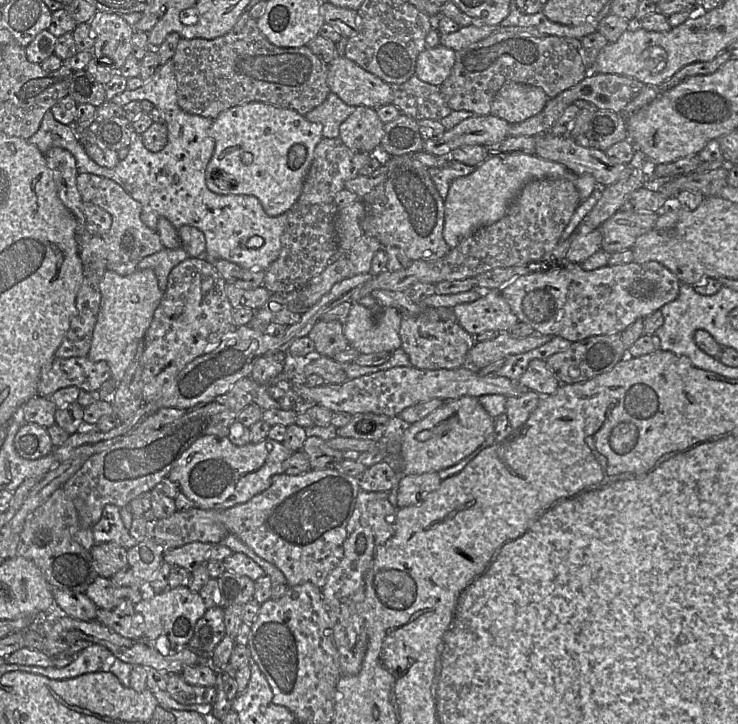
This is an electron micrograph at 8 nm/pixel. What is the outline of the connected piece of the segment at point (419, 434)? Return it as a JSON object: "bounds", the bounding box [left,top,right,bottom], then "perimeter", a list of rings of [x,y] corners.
{"bounds":[400,396,494,476],"perimeter":[[[464,396],[445,403],[419,422],[411,424],[400,441],[400,476],[439,472],[469,456],[494,432],[494,419],[478,398]]]}

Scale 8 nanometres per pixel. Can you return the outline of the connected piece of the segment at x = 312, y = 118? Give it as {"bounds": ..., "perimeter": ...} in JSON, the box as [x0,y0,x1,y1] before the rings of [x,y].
{"bounds":[304,92,356,138],"perimeter":[[[330,92],[323,103],[304,116],[308,121],[322,125],[323,138],[337,138],[340,125],[355,109],[356,107],[345,104],[336,94]]]}

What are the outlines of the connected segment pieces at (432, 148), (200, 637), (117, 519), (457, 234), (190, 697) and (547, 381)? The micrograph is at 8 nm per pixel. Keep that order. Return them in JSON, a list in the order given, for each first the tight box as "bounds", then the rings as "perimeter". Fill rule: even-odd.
[{"bounds":[422,115,510,157],"perimeter":[[[494,115],[469,117],[438,140],[424,141],[422,151],[437,157],[448,157],[457,148],[469,145],[491,145],[509,136],[510,124]]]},{"bounds":[187,607,225,656],"perimeter":[[[213,607],[207,609],[196,623],[192,638],[187,647],[197,655],[210,656],[225,634],[224,609]]]},{"bounds":[92,504,138,550],"perimeter":[[[113,504],[104,506],[101,518],[93,526],[92,531],[95,544],[114,542],[127,550],[138,543],[125,528],[120,508]]]},{"bounds":[443,154,597,248],"perimeter":[[[498,154],[488,157],[467,176],[455,179],[445,199],[443,236],[450,248],[456,247],[480,227],[493,224],[506,213],[509,205],[526,183],[534,179],[567,178],[574,182],[581,201],[586,200],[597,187],[592,175],[575,175],[564,165],[542,159],[535,154]]]},{"bounds":[166,674,216,704],"perimeter":[[[169,674],[166,691],[178,703],[192,704],[214,704],[216,688],[194,686],[186,683],[180,674]]]},{"bounds":[517,359,561,397],"perimeter":[[[533,359],[517,382],[524,390],[531,390],[541,397],[554,394],[561,385],[560,380],[547,365],[540,359]]]}]

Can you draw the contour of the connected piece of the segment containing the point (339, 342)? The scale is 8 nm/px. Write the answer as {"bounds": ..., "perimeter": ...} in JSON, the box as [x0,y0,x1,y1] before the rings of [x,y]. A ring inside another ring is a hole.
{"bounds":[307,320,349,358],"perimeter":[[[319,320],[307,335],[315,344],[318,355],[334,358],[349,347],[344,335],[344,326],[339,321]]]}

